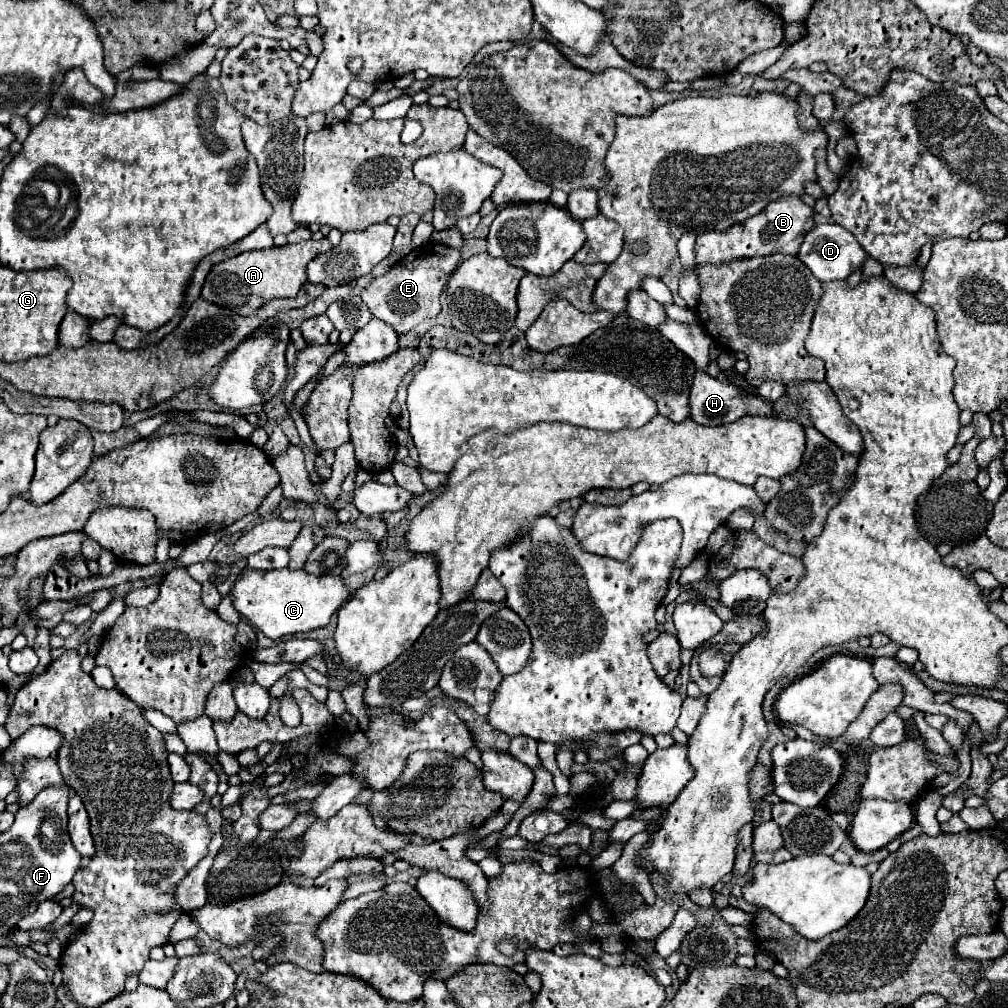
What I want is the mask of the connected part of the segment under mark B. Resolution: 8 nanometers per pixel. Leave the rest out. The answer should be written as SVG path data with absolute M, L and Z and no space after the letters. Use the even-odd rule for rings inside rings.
M783 196L777 202L771 202L761 214L753 216L749 222L735 224L723 232L707 232L697 236L697 264L723 264L731 258L747 256L767 256L767 254L791 254L797 256L803 238L813 230L815 210L801 202L797 196Z

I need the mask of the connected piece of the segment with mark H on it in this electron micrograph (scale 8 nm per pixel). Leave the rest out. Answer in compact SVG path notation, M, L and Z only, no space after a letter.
M697 372L689 394L691 418L701 426L735 422L747 414L747 394L733 386Z

